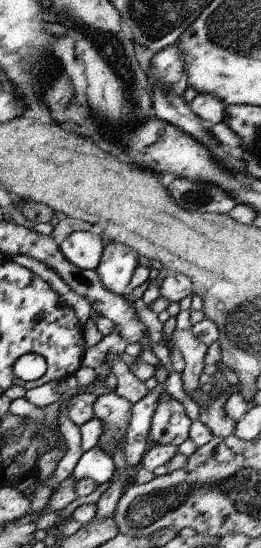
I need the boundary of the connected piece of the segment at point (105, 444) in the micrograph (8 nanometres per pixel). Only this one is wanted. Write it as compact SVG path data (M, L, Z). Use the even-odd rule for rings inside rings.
M115 392L99 396L93 404L94 417L103 422L103 433L97 446L109 456L113 456L119 444L126 440L132 406Z

